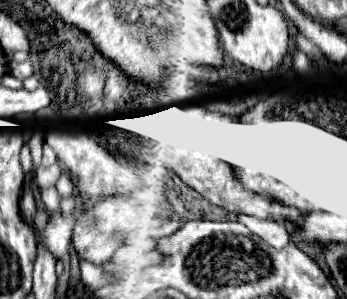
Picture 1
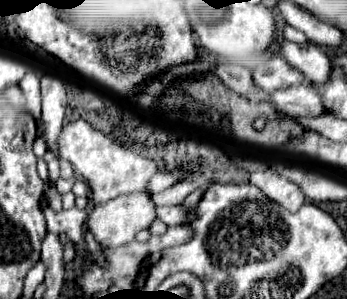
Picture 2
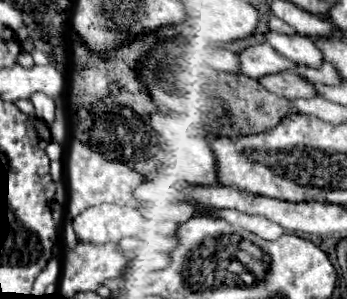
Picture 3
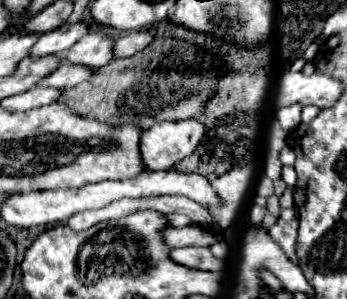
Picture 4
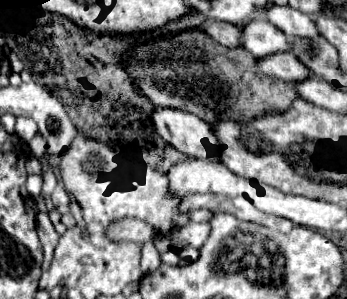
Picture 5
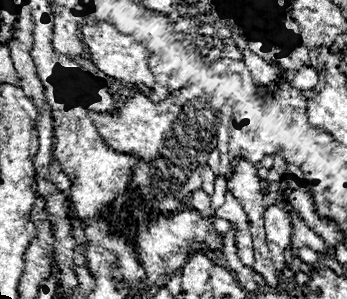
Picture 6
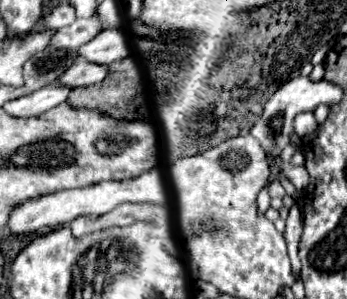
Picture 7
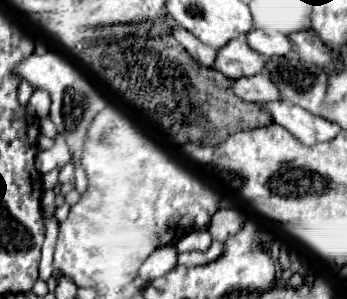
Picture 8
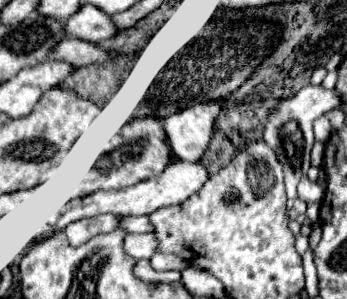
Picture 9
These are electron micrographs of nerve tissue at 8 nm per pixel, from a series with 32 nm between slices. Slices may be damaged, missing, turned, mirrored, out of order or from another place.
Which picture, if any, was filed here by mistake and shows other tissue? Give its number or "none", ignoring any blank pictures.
6

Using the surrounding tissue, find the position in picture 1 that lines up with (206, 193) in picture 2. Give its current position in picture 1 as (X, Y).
(188, 225)

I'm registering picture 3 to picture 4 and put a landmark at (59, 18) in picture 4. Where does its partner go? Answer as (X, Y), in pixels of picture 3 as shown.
(287, 20)

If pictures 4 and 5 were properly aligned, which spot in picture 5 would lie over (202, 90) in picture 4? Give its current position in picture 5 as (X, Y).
(156, 83)

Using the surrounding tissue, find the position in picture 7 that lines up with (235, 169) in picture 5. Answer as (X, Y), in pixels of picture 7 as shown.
(132, 172)

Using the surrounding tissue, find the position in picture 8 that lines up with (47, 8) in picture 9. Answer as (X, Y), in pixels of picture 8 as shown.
(274, 44)

